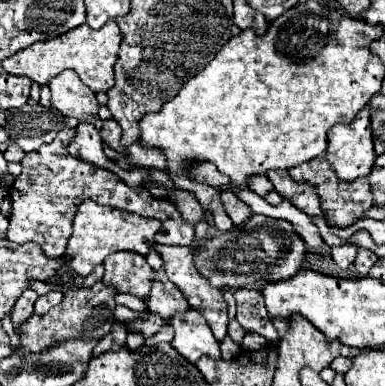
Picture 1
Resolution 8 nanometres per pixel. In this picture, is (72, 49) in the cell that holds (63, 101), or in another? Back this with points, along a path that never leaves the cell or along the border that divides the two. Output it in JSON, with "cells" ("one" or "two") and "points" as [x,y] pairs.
{"cells":"two","points":[[49,85],[49,82],[63,72],[63,70],[71,69],[96,93]]}

